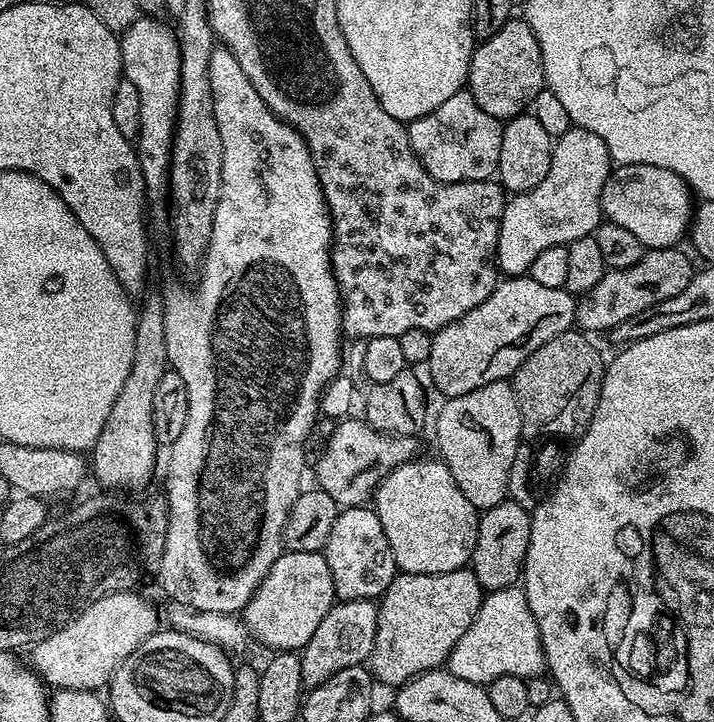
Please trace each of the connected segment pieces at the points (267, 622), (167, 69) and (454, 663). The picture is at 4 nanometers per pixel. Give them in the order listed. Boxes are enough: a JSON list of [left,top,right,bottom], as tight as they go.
[[242,550,335,652],[119,18,180,196],[446,587,546,686]]

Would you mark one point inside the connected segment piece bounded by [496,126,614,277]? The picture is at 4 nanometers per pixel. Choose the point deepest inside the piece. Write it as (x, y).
(565, 206)

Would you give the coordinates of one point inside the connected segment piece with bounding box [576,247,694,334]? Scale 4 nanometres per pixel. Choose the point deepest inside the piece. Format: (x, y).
(662, 272)

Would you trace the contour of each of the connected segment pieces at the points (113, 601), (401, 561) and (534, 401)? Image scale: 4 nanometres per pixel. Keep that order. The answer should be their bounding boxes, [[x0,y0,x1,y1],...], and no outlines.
[[30,591,161,690],[374,459,481,574],[510,330,606,441]]

